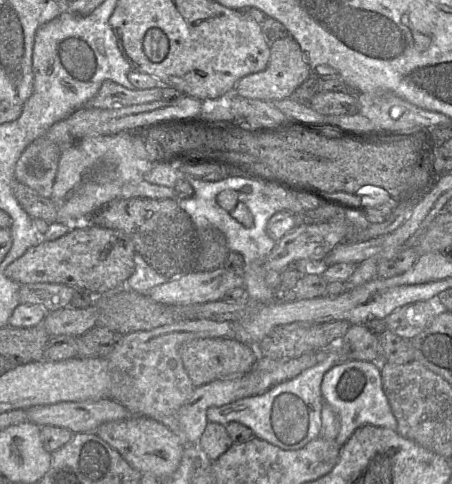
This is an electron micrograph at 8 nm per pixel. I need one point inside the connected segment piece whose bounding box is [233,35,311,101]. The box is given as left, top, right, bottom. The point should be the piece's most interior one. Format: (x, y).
(287, 69)

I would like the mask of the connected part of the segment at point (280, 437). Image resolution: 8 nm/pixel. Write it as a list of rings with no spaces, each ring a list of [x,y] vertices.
[[[327,359],[261,395],[242,398],[220,407],[210,407],[206,412],[207,420],[224,426],[238,422],[250,428],[254,437],[282,450],[299,450],[320,435],[321,411],[325,404],[321,383],[324,375],[338,363],[342,362]]]

